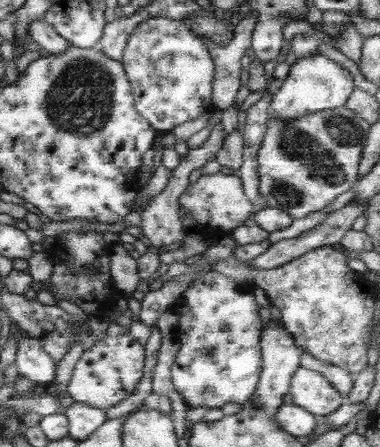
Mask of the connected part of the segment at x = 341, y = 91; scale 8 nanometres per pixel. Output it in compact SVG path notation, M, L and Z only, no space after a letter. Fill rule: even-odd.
M315 54L297 58L289 66L287 77L272 100L274 116L280 119L297 118L318 110L338 109L344 106L346 98L354 90L352 77L345 67Z

